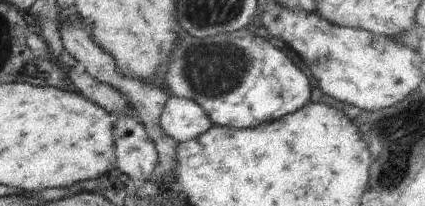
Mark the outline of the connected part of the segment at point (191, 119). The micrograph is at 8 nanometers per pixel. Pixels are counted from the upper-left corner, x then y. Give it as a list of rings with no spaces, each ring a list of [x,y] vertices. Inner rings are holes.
[[[172,93],[163,105],[160,123],[162,129],[177,142],[200,137],[213,126],[212,120],[198,103]]]

